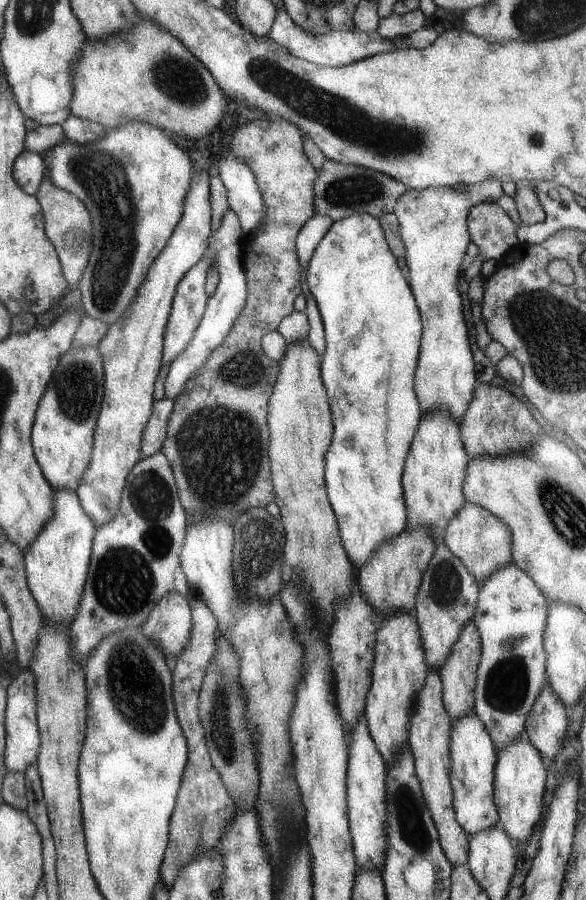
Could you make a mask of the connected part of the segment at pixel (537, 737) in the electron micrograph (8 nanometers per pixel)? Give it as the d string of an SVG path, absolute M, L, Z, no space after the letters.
M548 678L546 680L546 688L528 712L525 730L530 736L532 746L548 762L552 761L562 748L568 730L568 718L562 698L552 690Z

